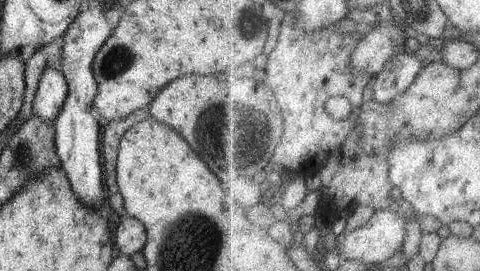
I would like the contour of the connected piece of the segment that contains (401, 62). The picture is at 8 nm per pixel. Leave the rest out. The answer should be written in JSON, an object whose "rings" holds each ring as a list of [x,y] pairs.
{"rings":[[[401,52],[394,56],[393,70],[381,71],[375,78],[374,97],[388,105],[399,95],[415,84],[419,73],[424,69],[423,59],[415,53]]]}

